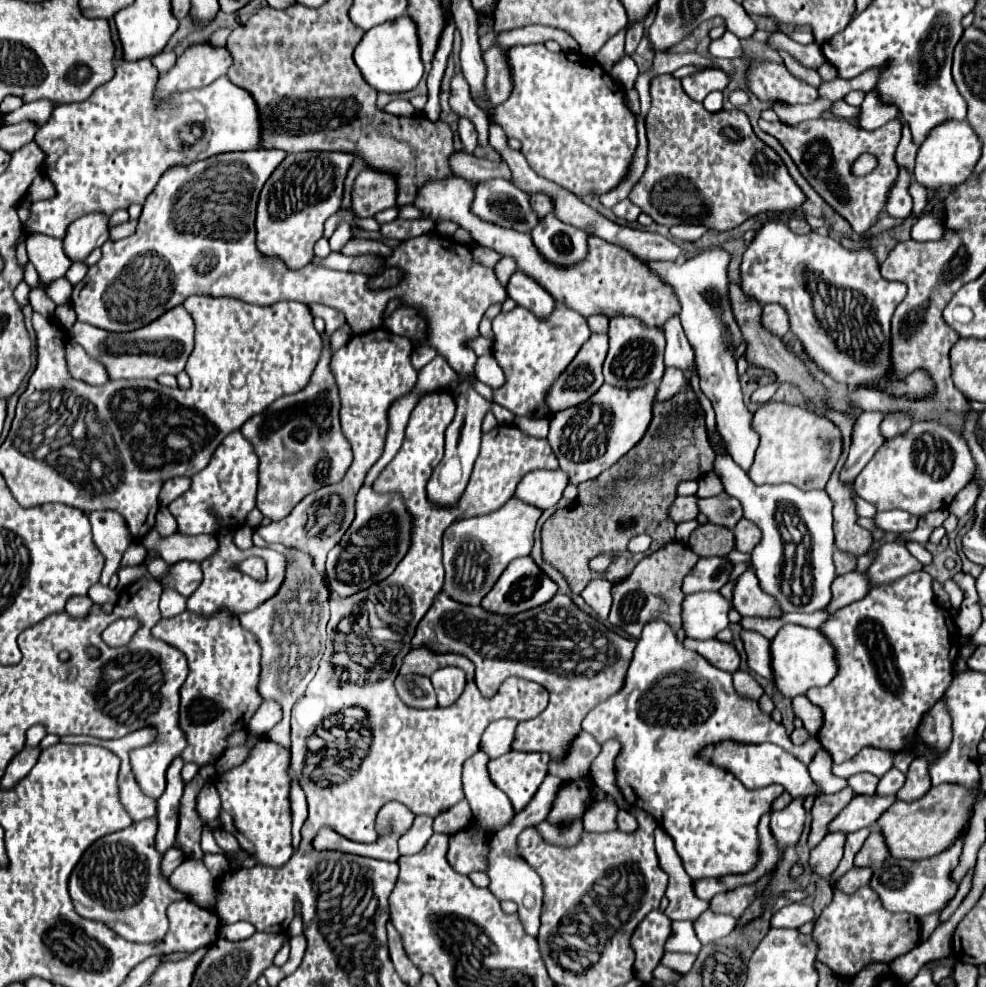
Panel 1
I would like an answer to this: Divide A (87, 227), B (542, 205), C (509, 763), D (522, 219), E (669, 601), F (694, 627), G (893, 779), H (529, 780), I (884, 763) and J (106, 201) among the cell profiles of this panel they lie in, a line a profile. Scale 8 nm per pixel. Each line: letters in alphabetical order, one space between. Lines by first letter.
A
B
C H
D
E
F
G
I
J

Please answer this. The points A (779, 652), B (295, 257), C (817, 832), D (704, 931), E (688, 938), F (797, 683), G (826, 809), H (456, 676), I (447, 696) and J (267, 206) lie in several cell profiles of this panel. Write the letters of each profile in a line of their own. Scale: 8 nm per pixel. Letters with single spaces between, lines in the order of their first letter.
A F
B J
C G
D
E
H I

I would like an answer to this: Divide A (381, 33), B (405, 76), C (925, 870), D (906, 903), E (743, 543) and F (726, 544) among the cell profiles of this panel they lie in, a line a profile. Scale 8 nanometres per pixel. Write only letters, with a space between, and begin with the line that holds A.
A B
C D
E
F

